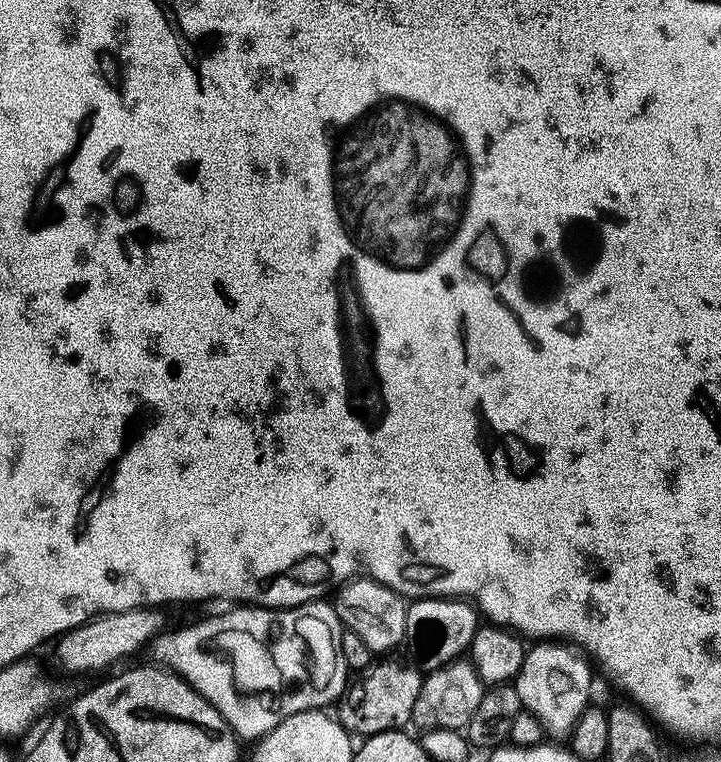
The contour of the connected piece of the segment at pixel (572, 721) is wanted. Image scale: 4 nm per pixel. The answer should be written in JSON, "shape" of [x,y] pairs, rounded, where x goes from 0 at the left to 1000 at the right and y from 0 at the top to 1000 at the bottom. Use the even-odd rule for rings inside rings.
{"shape":[[[749,843],[731,852],[728,871],[714,890],[713,902],[718,906],[718,916],[724,916],[727,934],[738,938],[766,965],[761,967],[767,972],[782,974],[792,967],[793,959],[822,923],[821,882],[824,883],[822,873],[806,852],[786,843]]]}

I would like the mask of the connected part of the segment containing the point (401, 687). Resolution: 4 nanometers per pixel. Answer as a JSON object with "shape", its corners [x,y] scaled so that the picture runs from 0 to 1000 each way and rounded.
{"shape":[[[527,871],[506,892],[487,899],[469,920],[472,951],[494,969],[553,961],[573,949],[574,927],[585,911],[589,883],[566,871]]]}

